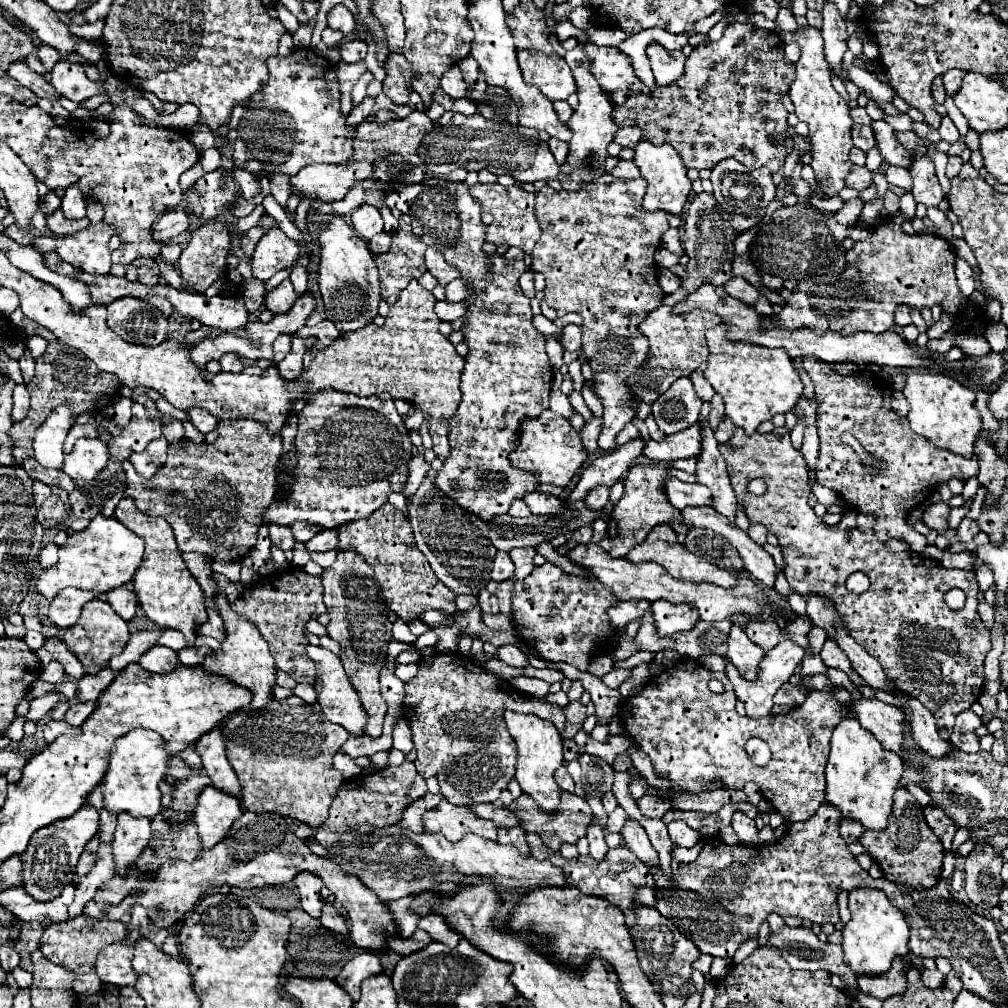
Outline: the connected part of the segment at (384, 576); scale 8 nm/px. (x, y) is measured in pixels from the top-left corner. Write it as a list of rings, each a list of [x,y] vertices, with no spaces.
[[[385,503],[369,519],[349,521],[337,527],[337,537],[337,551],[355,547],[355,551],[361,553],[367,563],[371,563],[387,605],[403,621],[417,619],[427,609],[443,609],[449,615],[455,611],[455,593],[437,579],[427,557],[415,545],[407,515],[403,511],[397,511],[391,503]]]

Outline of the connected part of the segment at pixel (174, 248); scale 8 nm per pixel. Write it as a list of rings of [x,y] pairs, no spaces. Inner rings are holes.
[[[167,243],[167,245],[161,249],[161,255],[163,255],[165,261],[177,263],[177,259],[179,259],[179,255],[181,255],[181,249],[179,249],[177,243]]]

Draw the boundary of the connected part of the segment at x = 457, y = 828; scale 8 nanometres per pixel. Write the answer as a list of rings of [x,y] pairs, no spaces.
[[[443,799],[435,809],[425,813],[425,831],[443,833],[445,839],[451,843],[461,841],[461,837],[465,837],[467,833],[497,841],[497,825],[493,825],[493,821],[477,817],[467,807],[451,805],[447,799]]]

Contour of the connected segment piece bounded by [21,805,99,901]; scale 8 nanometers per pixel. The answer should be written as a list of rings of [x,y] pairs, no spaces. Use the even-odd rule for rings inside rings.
[[[83,805],[75,815],[67,819],[59,819],[35,831],[29,841],[27,851],[21,855],[25,891],[37,897],[39,901],[55,899],[65,889],[65,885],[75,879],[77,859],[83,853],[85,843],[97,833],[97,827],[99,827],[99,811],[91,805]]]

